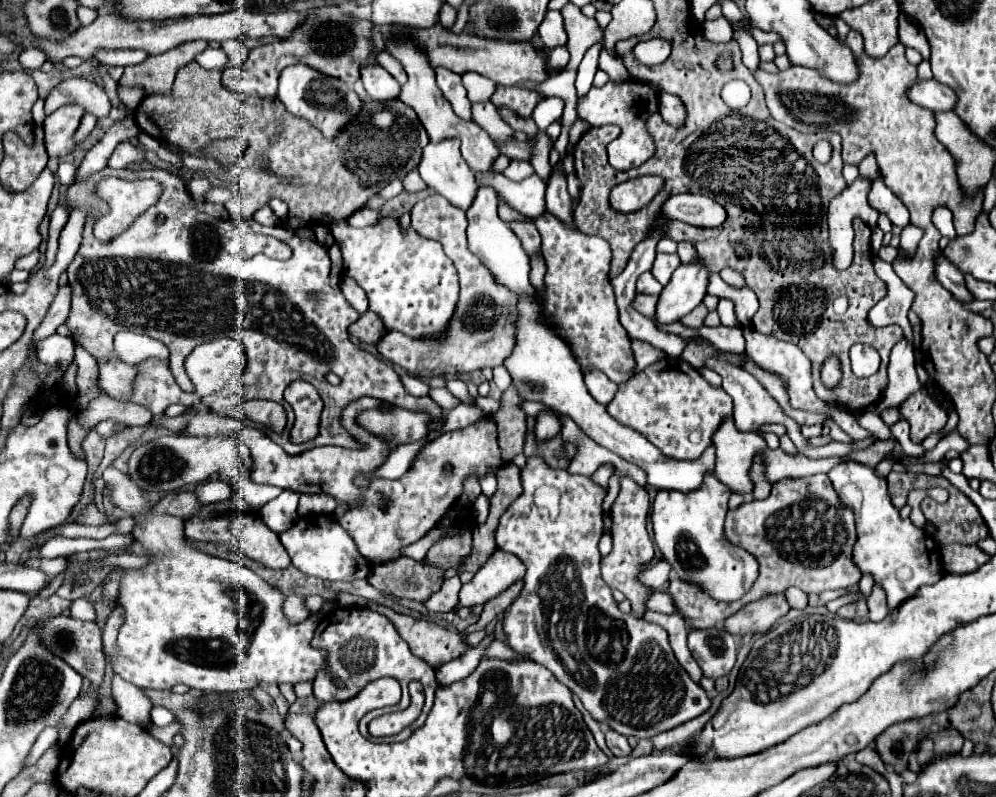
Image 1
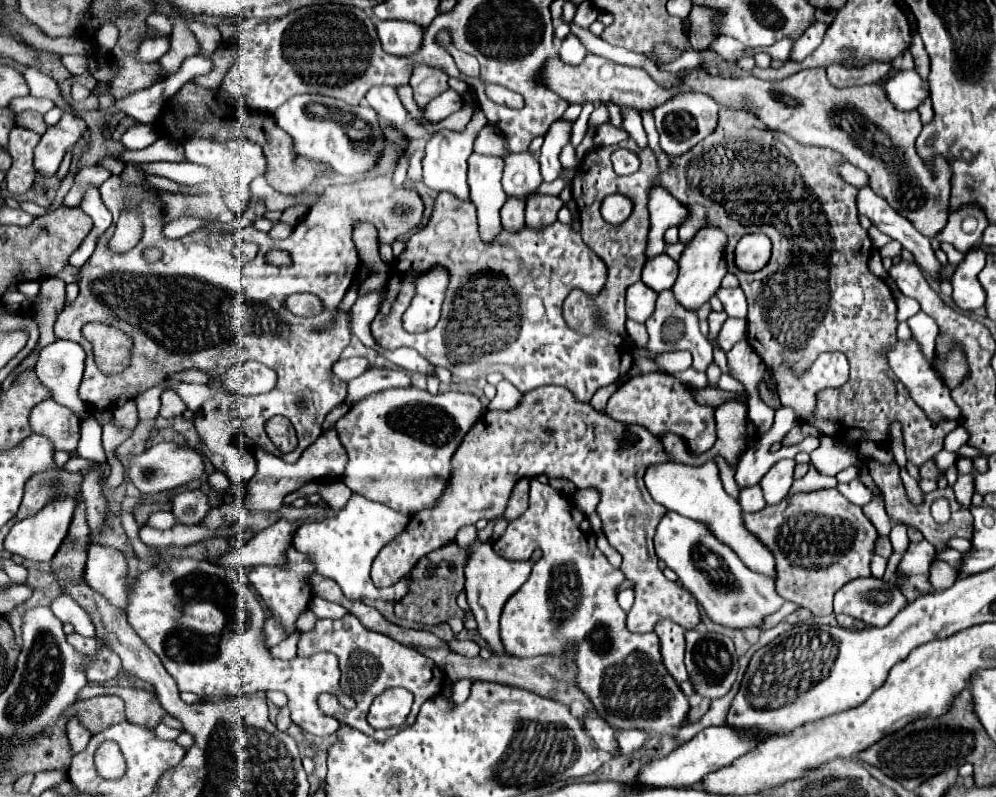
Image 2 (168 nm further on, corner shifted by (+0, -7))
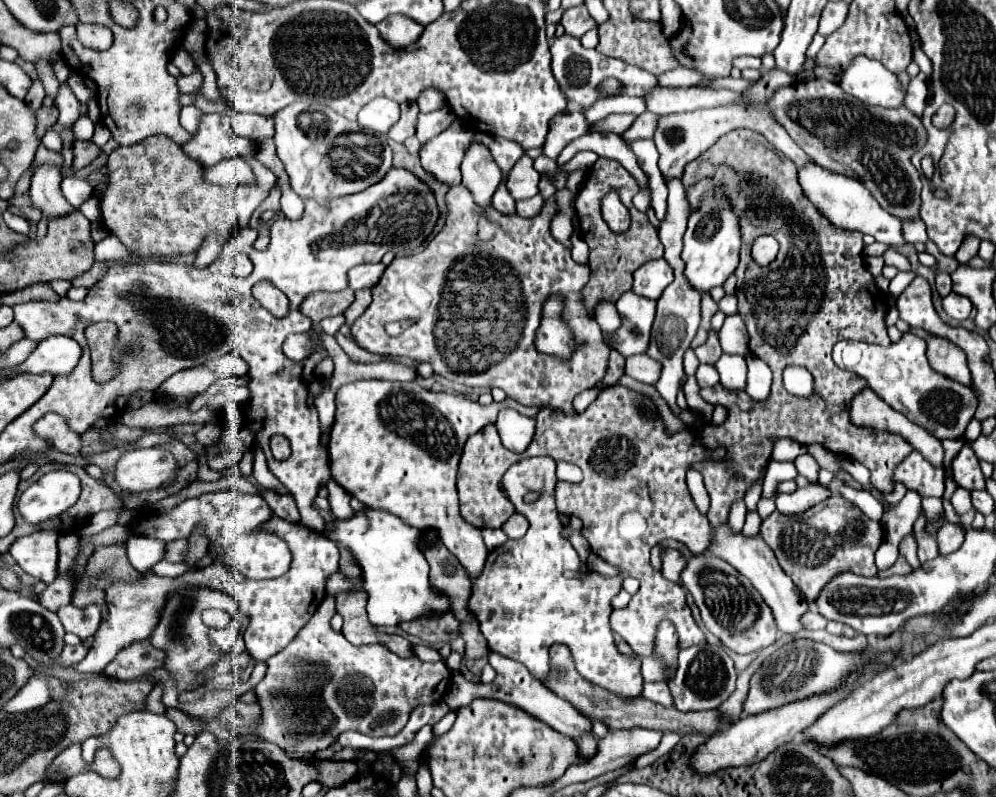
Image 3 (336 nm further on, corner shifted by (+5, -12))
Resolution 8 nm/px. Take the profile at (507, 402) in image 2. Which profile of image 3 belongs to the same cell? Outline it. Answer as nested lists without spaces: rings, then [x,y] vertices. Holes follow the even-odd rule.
[[[503,408],[495,422],[503,446],[511,452],[525,452],[535,436],[535,418],[519,414],[515,408]]]

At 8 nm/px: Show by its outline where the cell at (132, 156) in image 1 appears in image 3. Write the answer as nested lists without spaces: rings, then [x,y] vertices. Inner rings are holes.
[[[67,176],[61,182],[61,190],[65,200],[73,206],[79,208],[85,200],[89,200],[93,196],[93,186],[85,180],[85,178],[77,178],[77,176]]]

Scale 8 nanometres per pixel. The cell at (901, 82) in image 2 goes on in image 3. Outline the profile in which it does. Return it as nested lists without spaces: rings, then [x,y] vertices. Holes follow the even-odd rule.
[[[859,56],[843,72],[839,86],[863,104],[881,108],[901,108],[905,100],[903,82],[889,72],[881,62]]]

